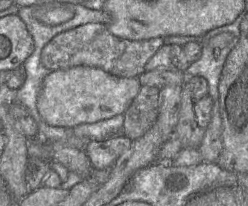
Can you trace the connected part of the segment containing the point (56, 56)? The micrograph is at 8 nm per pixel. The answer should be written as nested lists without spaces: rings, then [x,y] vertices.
[[[88,23],[54,36],[42,49],[41,62],[50,71],[90,66],[114,76],[137,78],[145,72],[145,65],[163,44],[162,37],[128,40],[113,35],[103,23]]]

